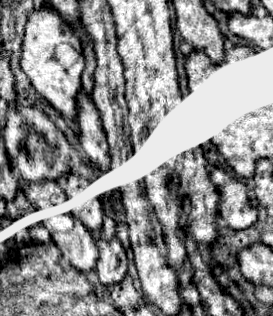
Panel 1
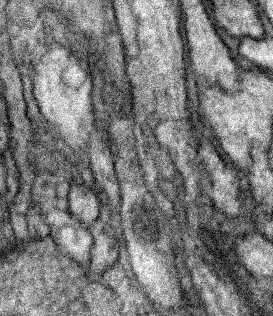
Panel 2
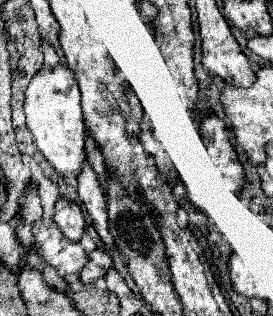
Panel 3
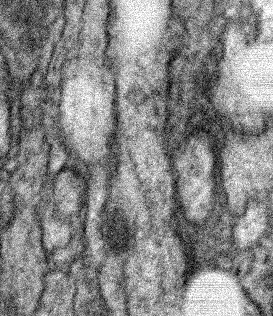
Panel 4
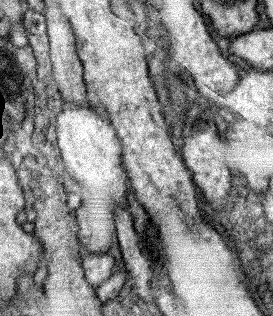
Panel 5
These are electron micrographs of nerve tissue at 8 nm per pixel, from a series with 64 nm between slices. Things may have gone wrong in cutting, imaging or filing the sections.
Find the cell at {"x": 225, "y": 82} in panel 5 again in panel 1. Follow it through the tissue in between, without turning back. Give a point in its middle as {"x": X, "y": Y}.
{"x": 197, "y": 26}

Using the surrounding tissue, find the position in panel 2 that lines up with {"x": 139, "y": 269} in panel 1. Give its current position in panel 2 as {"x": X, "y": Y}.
{"x": 131, "y": 251}

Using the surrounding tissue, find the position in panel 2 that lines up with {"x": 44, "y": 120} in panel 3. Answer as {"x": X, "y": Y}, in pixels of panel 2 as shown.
{"x": 57, "y": 110}

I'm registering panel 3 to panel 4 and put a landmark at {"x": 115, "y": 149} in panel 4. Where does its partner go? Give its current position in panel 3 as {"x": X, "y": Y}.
{"x": 97, "y": 168}

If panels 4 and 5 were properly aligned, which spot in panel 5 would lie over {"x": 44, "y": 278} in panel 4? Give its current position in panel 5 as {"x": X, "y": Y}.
{"x": 100, "y": 311}

